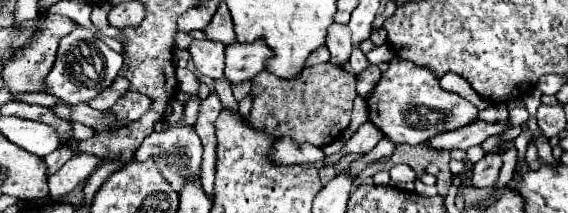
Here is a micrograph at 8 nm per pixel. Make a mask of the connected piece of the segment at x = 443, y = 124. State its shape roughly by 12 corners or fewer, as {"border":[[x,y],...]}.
{"border":[[399,56],[367,102],[401,144],[479,120],[433,70]]}

